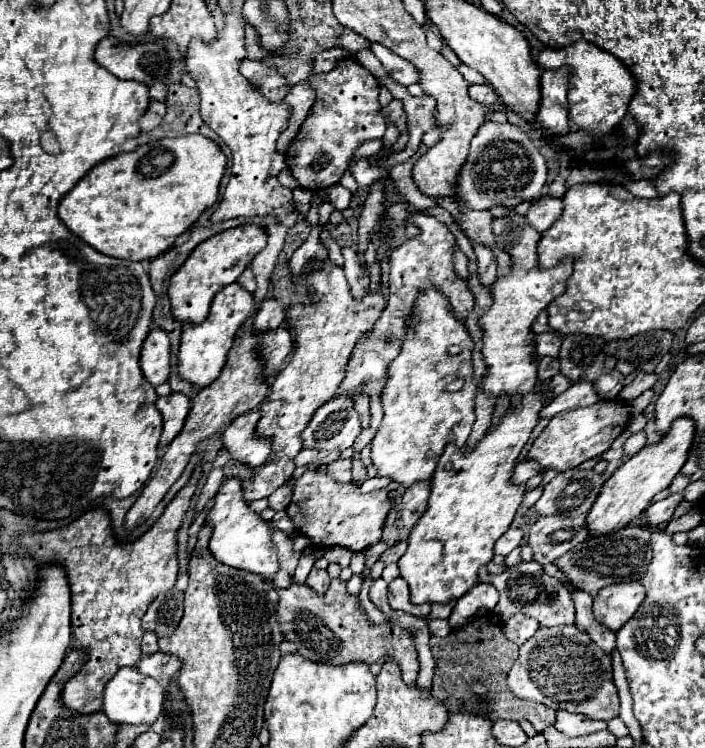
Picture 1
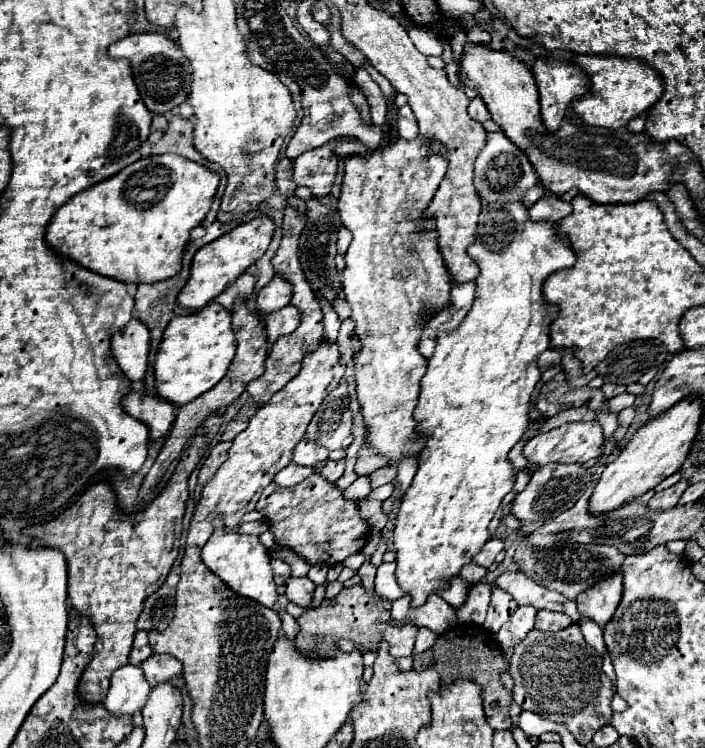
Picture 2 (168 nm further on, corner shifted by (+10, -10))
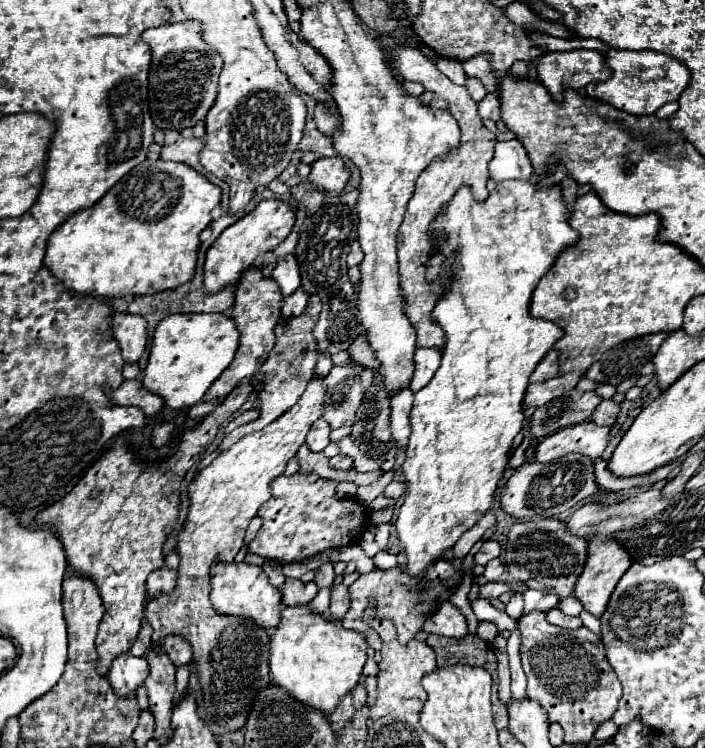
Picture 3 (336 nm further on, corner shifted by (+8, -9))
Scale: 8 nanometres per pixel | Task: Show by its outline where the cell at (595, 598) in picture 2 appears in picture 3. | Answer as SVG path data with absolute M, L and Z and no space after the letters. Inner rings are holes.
M588 541L588 545L590 559L586 561L582 577L578 577L574 597L584 605L588 613L600 617L610 601L616 583L628 571L632 561L626 557L626 549L622 549L618 543L598 545L598 541Z

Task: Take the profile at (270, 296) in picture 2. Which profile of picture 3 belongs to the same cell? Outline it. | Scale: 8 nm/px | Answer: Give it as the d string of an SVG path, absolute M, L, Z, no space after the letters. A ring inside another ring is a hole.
M288 255L284 259L278 259L276 269L272 271L272 281L276 281L282 297L292 295L300 287L300 277L298 277L298 265L294 261L294 255Z

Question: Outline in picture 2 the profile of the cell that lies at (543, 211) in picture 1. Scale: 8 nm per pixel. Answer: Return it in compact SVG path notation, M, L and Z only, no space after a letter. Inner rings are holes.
M546 194L544 198L540 198L532 208L530 208L530 218L534 222L540 220L548 220L548 222L560 222L562 218L566 218L572 212L572 206L568 202L564 202L560 196L556 194Z

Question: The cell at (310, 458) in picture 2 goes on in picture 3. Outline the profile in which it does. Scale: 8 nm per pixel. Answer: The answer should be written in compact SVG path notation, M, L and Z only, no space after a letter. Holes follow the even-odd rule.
M316 421L306 437L306 445L310 451L322 451L330 443L330 427L326 427L326 421Z

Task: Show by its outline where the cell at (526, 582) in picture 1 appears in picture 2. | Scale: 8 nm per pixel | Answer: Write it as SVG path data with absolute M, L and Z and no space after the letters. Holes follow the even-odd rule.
M538 610L538 616L536 616L536 628L538 630L556 632L556 630L562 630L570 624L572 624L572 620L566 614L558 614L558 612L550 612L550 610Z

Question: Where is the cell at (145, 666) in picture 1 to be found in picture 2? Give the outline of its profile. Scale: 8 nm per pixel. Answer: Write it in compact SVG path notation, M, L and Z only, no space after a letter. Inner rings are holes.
M152 654L146 662L142 662L142 670L146 674L148 684L156 686L182 674L182 662L170 654Z

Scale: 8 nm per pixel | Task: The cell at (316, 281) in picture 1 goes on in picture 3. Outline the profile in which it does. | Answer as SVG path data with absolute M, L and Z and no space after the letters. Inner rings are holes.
M314 375L294 407L264 429L242 437L196 475L188 487L192 501L190 513L184 531L178 535L180 569L176 589L174 593L148 601L144 611L146 621L154 629L154 643L168 635L180 635L190 643L210 721L222 723L230 731L238 731L246 725L250 707L266 685L270 685L270 631L246 617L222 615L210 605L210 565L216 557L226 563L236 557L238 549L244 545L250 519L256 515L258 507L270 499L270 481L284 473L288 461L306 443L312 423L318 419L318 413L322 413L324 397L324 377Z

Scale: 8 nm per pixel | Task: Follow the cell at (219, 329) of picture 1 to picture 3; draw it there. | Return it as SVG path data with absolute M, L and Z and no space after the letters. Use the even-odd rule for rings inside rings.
M224 313L210 315L170 315L164 317L152 339L150 359L142 373L142 383L148 391L160 395L170 409L182 409L196 405L210 385L222 375L232 363L240 343L236 323Z

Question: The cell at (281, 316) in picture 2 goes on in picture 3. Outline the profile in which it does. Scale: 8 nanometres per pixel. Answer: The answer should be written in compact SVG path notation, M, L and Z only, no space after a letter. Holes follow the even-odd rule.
M298 289L296 293L292 293L290 297L284 299L284 303L282 303L282 317L288 319L288 317L302 315L306 311L306 301L308 301L308 295L302 289Z

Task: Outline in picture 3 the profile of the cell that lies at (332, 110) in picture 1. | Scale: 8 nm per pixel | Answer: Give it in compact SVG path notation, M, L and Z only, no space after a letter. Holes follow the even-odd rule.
M322 157L312 163L312 173L308 181L320 191L340 193L348 183L348 167L344 165L342 157Z

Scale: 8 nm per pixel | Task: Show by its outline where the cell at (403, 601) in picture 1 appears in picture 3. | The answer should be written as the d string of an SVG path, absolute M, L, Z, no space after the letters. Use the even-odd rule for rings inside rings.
M438 601L438 609L424 621L422 631L460 639L468 633L468 627L464 615L456 605L452 605L450 601Z

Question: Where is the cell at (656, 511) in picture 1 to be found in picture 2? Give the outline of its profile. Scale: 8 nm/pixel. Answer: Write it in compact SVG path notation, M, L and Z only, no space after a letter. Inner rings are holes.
M682 478L680 482L676 482L674 486L666 488L664 492L656 492L656 494L650 498L648 508L650 508L650 510L668 510L668 508L676 506L678 500L680 500L680 496L682 496L682 492L684 492L686 488L688 488L688 480Z

